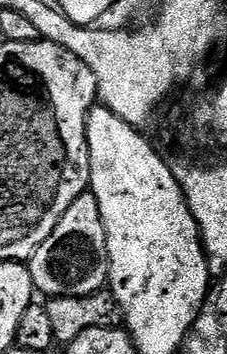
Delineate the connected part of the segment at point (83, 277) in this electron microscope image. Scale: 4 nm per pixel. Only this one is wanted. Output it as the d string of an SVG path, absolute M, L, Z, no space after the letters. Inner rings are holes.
M87 190L64 210L56 230L44 238L44 242L28 261L32 282L43 297L87 296L93 292L103 291L110 278L108 262L108 242L104 222L100 218L100 202L96 202L94 193Z

